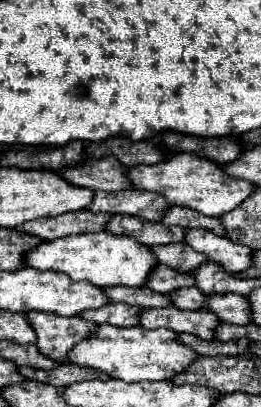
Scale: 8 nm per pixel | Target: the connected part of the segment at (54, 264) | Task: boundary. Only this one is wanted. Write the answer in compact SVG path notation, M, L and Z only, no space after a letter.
M107 232L65 236L51 242L41 242L25 256L25 266L39 272L65 272L73 280L85 280L95 286L143 286L149 272L157 266L147 246L141 246L129 236L113 236Z

